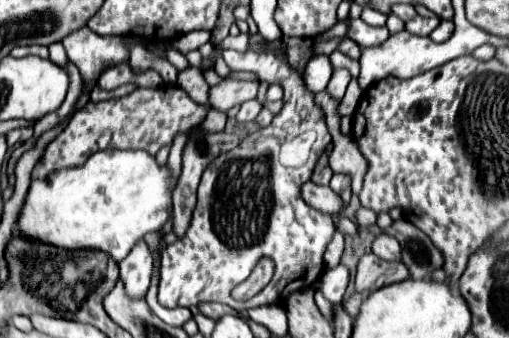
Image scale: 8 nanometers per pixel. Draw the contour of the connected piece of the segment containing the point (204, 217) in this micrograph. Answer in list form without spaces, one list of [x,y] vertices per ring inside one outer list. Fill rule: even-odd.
[[[246,51],[244,69],[258,73],[260,81],[280,83],[286,93],[286,103],[268,127],[250,133],[246,139],[240,141],[236,149],[220,153],[220,157],[216,157],[216,161],[212,161],[212,165],[208,165],[208,169],[204,171],[198,187],[198,203],[184,237],[162,251],[162,279],[158,299],[164,307],[192,307],[202,301],[220,301],[238,311],[246,311],[270,303],[282,305],[288,299],[288,295],[292,295],[298,289],[310,287],[324,273],[322,255],[336,231],[336,225],[330,215],[308,207],[300,197],[300,185],[310,181],[318,157],[332,141],[324,123],[324,113],[320,111],[320,107],[314,105],[314,95],[304,87],[302,77],[284,59],[276,55],[258,55]],[[262,255],[274,259],[274,279],[256,297],[248,301],[234,301],[230,297],[232,289],[250,275],[250,271]]]

